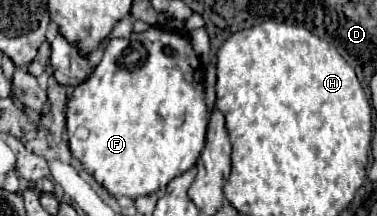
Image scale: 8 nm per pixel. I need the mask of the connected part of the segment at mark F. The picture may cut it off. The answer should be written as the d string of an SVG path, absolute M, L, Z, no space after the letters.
M148 28L146 32L134 32L128 38L110 38L98 68L86 82L74 88L74 96L68 100L66 108L70 150L86 172L90 172L114 198L128 196L136 200L138 196L158 192L174 176L196 164L204 148L208 126L200 70L200 58L194 54L186 36L162 28Z

